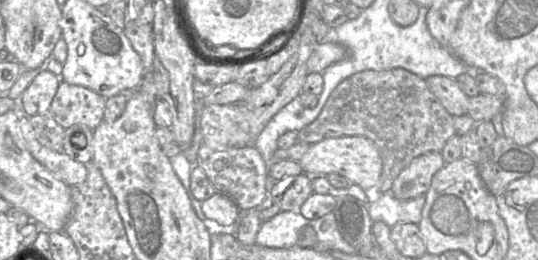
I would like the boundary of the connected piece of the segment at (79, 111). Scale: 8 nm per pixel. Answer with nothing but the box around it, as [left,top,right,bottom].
[48,80,106,131]

